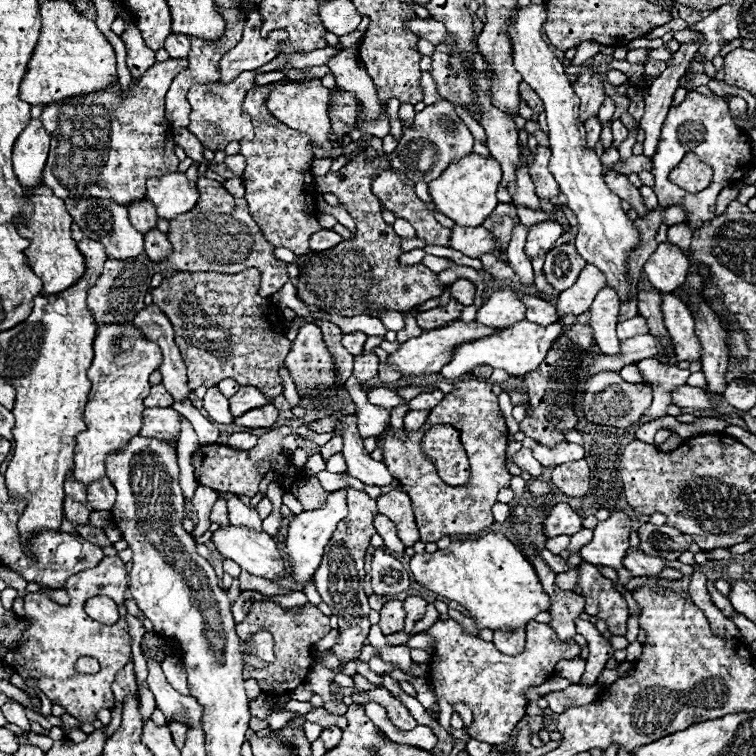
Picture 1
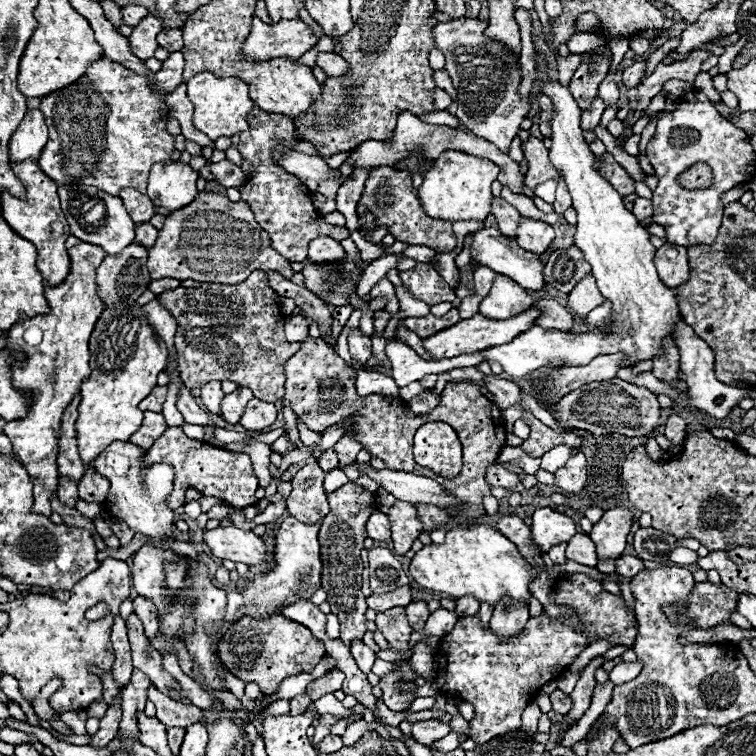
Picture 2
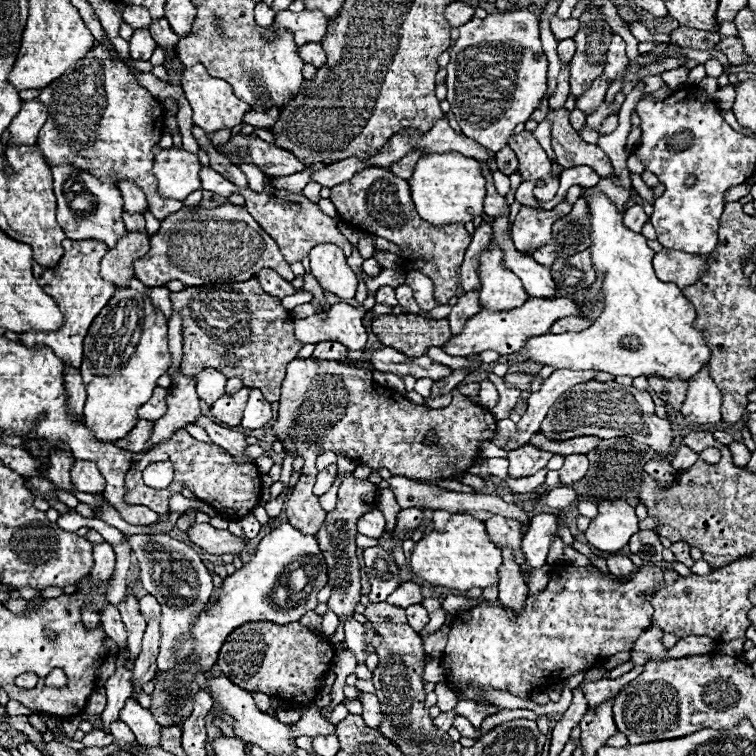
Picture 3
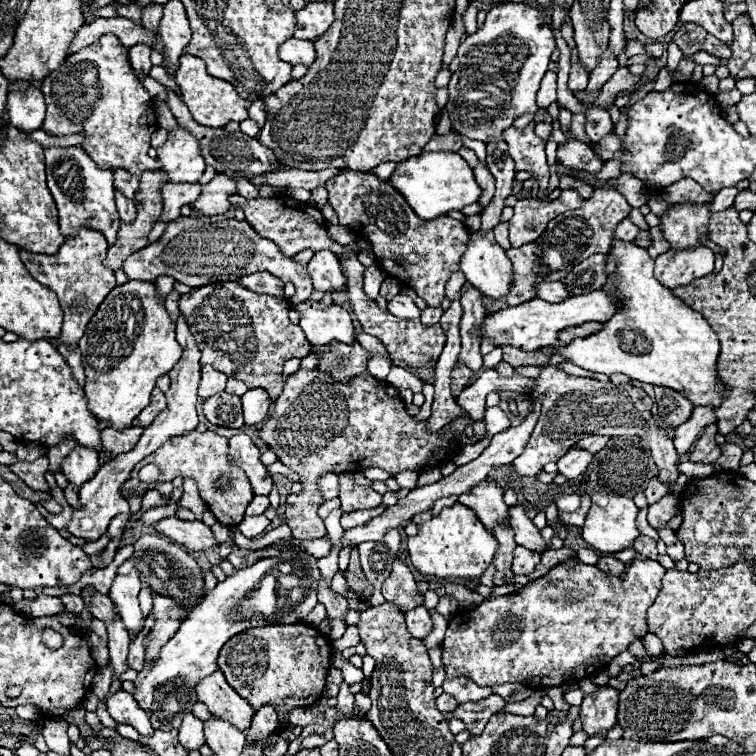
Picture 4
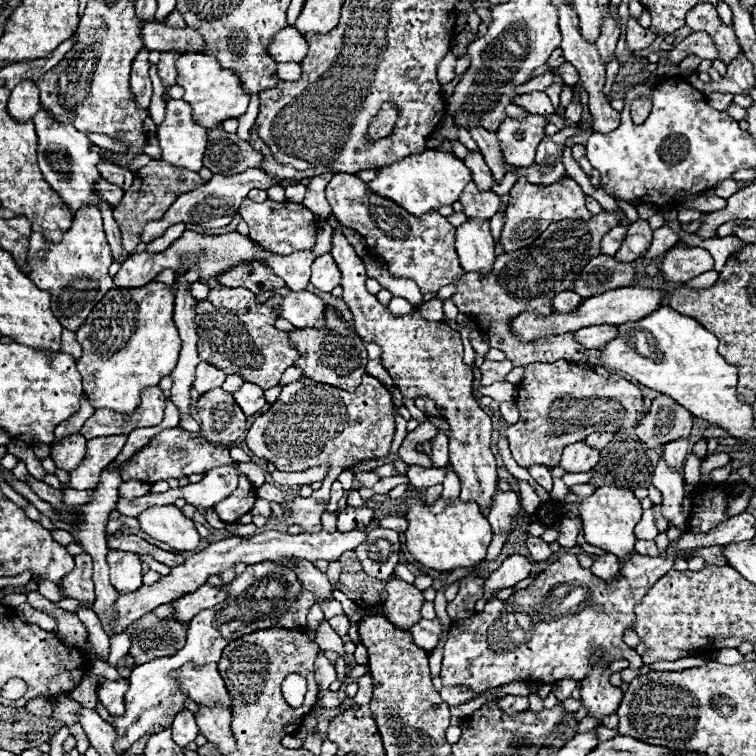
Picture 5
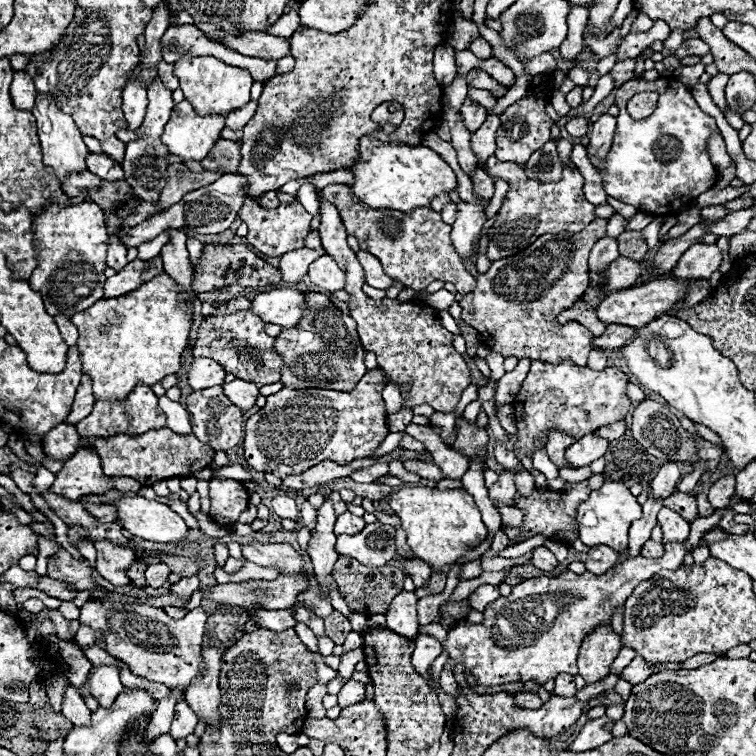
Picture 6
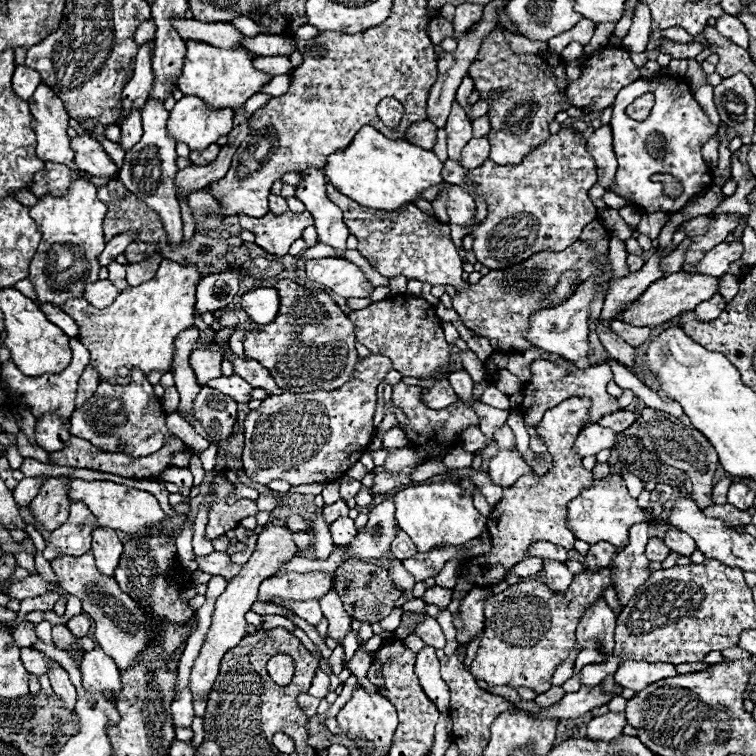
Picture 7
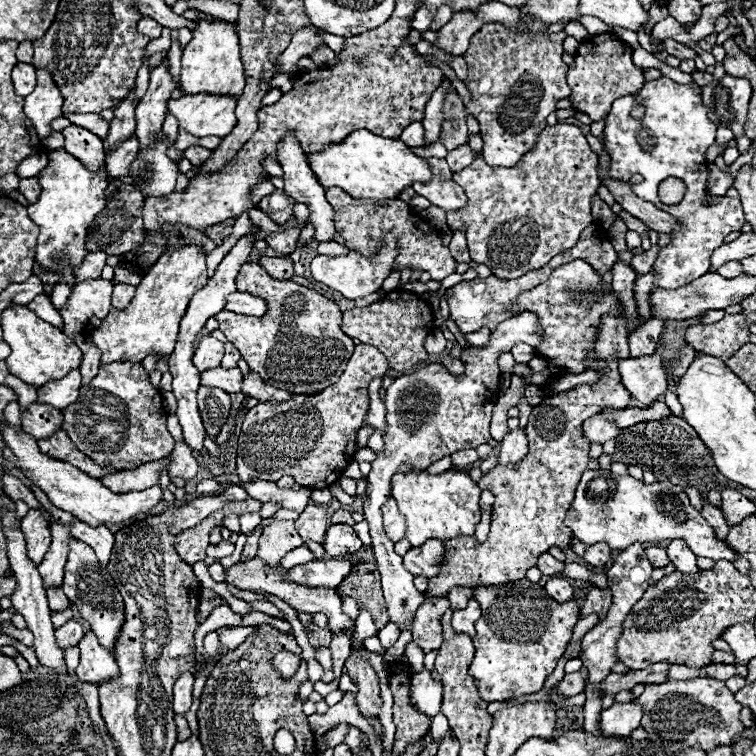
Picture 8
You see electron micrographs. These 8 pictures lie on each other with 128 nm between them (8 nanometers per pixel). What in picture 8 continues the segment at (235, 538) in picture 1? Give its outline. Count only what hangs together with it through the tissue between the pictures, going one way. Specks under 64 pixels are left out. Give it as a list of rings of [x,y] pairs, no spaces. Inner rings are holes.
[[[4,422],[2,436],[4,436],[4,442],[10,446],[10,450],[14,452],[14,456],[18,458],[16,466],[24,472],[24,476],[30,478],[38,488],[42,488],[56,508],[74,514],[80,522],[86,522],[90,526],[98,526],[98,524],[124,524],[128,520],[136,518],[140,512],[152,510],[160,502],[160,498],[162,498],[162,488],[158,484],[152,486],[152,488],[140,490],[140,492],[114,494],[98,478],[92,478],[92,476],[84,474],[82,470],[78,470],[76,466],[70,466],[66,462],[60,462],[60,460],[54,460],[54,458],[42,454],[38,450],[38,444],[36,444],[36,440],[32,436],[28,436],[26,432],[16,432],[6,422]]]

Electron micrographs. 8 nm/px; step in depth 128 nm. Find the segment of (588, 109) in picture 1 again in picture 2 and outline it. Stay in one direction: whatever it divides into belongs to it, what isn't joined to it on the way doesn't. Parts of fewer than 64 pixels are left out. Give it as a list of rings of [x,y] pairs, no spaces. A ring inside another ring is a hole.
[[[596,54],[578,66],[570,82],[570,92],[578,100],[580,108],[588,108],[594,102],[594,98],[598,96],[598,86],[608,74],[608,66],[610,60],[602,54]]]

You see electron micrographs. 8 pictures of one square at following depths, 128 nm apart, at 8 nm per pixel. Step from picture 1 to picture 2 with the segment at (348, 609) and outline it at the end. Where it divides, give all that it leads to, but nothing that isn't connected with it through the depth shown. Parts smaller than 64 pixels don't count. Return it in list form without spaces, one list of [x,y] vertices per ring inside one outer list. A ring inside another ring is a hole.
[[[348,482],[342,488],[334,490],[328,494],[330,502],[330,514],[324,518],[322,528],[320,528],[320,548],[322,548],[322,580],[320,588],[328,594],[326,602],[332,606],[332,614],[338,616],[342,630],[340,630],[340,640],[344,646],[352,646],[354,640],[360,640],[366,632],[366,602],[360,590],[362,582],[362,560],[360,560],[360,550],[364,548],[366,536],[366,520],[370,518],[370,512],[378,510],[376,506],[376,496],[368,492],[366,488]]]

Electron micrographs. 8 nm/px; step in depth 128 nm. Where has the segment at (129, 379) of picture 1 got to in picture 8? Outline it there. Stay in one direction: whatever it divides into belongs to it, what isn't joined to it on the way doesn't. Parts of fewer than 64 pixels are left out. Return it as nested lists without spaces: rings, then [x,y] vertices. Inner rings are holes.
[[[190,244],[182,250],[164,252],[154,266],[146,272],[142,282],[136,286],[136,294],[124,310],[110,308],[110,314],[102,320],[92,316],[86,322],[86,336],[102,352],[102,364],[112,362],[142,362],[150,354],[170,356],[178,326],[194,292],[206,284],[206,254]],[[58,284],[58,286],[54,286],[54,290],[52,290],[52,304],[60,310],[60,308],[66,306],[68,296],[70,296],[70,288],[68,288],[66,284]]]

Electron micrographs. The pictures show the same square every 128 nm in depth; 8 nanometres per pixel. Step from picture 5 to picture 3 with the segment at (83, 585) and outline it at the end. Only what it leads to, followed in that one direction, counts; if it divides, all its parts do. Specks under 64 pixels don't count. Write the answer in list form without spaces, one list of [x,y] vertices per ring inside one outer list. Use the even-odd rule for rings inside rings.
[[[108,604],[102,610],[102,626],[106,630],[106,636],[118,646],[118,650],[124,650],[124,646],[126,646],[126,630],[124,630],[124,624],[120,620],[120,612],[118,612],[116,606]]]

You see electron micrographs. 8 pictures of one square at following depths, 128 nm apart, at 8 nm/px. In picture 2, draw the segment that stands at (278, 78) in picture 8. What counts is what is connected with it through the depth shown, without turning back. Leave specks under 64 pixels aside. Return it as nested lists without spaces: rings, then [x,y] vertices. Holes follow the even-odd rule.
[[[200,72],[188,84],[188,98],[194,104],[194,126],[204,132],[210,140],[218,140],[222,136],[232,138],[234,134],[246,132],[250,126],[246,116],[252,112],[254,102],[248,96],[248,84],[238,78],[216,78],[210,72]]]

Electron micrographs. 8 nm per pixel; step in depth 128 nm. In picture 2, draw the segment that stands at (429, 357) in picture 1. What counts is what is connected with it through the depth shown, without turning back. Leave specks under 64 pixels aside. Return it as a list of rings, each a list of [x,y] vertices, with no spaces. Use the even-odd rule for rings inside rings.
[[[526,310],[514,318],[508,318],[508,320],[490,320],[490,318],[484,318],[480,314],[468,318],[468,320],[460,320],[458,324],[446,328],[446,330],[440,330],[428,338],[422,340],[422,346],[424,350],[428,352],[428,356],[432,360],[444,360],[444,358],[454,358],[454,356],[460,356],[460,354],[472,354],[472,352],[480,352],[482,348],[492,348],[492,346],[498,346],[498,344],[508,344],[510,340],[514,340],[514,336],[518,336],[520,332],[528,330],[534,320],[540,316],[538,310]]]

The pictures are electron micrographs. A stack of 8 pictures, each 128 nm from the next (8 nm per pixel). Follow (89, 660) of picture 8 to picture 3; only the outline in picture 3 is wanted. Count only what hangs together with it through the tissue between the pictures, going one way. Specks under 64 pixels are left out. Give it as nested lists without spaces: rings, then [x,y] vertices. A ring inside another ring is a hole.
[[[128,700],[120,710],[120,720],[130,726],[142,746],[160,746],[160,730],[162,726],[152,718],[148,710],[144,710],[136,700]]]

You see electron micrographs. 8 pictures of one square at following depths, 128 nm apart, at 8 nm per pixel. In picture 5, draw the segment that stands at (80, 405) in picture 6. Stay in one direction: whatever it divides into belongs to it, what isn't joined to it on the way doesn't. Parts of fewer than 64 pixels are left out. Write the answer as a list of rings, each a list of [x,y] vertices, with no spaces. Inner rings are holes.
[[[84,396],[80,410],[78,410],[70,420],[62,422],[62,424],[56,428],[56,440],[66,438],[66,436],[70,436],[70,434],[74,434],[74,432],[80,432],[82,424],[84,424],[92,414],[94,414],[94,408],[90,408],[90,404],[88,404],[88,400],[86,400],[86,396]]]

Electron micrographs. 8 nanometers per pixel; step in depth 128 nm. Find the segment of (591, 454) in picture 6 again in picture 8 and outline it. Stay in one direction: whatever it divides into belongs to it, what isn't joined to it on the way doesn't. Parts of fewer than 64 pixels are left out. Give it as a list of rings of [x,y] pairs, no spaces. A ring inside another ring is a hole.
[[[600,414],[588,418],[584,424],[582,424],[582,430],[584,430],[584,436],[590,440],[590,444],[604,444],[606,440],[612,440],[618,436],[618,426],[606,418],[602,418]]]

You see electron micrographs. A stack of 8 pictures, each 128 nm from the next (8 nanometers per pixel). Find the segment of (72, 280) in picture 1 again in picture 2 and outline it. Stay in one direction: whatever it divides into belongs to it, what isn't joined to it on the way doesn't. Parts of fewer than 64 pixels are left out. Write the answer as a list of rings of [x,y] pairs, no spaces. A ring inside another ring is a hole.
[[[26,160],[22,164],[12,164],[18,180],[24,184],[26,188],[26,198],[28,200],[18,200],[14,196],[10,196],[8,192],[2,194],[2,212],[6,222],[12,226],[12,230],[16,230],[22,238],[34,242],[36,250],[38,250],[38,260],[36,260],[36,268],[38,272],[46,278],[46,282],[50,286],[58,286],[66,280],[68,272],[70,272],[70,256],[64,248],[64,240],[70,236],[70,228],[68,222],[62,214],[60,208],[60,198],[56,192],[56,184],[42,174],[42,170],[38,168],[38,164],[34,160]],[[54,222],[62,222],[62,226],[52,226]]]

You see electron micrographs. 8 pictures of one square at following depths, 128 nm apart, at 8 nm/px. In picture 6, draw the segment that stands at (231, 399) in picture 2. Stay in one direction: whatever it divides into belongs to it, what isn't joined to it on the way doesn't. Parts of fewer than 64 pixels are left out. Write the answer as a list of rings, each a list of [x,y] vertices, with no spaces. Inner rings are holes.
[[[222,386],[206,388],[192,392],[186,398],[186,410],[192,416],[192,430],[198,440],[208,444],[216,452],[226,452],[234,448],[242,438],[244,438],[244,420],[242,420],[242,410],[234,406],[222,392]]]

